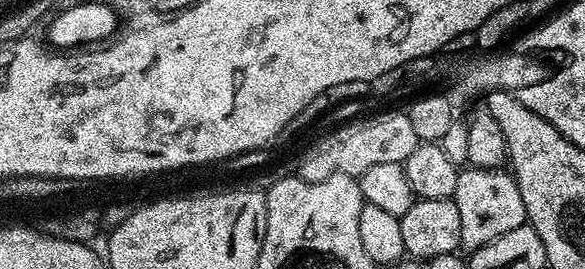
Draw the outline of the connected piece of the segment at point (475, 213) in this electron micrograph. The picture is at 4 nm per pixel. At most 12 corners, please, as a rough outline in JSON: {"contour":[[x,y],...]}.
{"contour":[[466,166],[452,201],[469,253],[527,223],[505,169]]}

